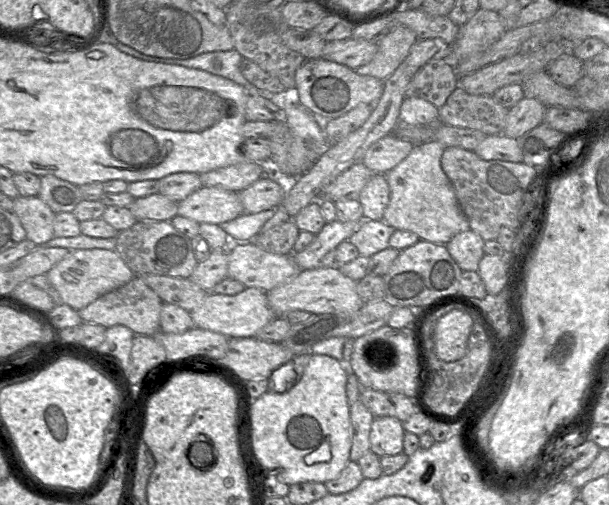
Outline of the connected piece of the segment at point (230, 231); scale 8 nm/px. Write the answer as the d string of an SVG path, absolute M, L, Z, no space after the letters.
M276 209L259 213L243 213L239 217L220 224L232 243L253 241L262 226L275 214Z

